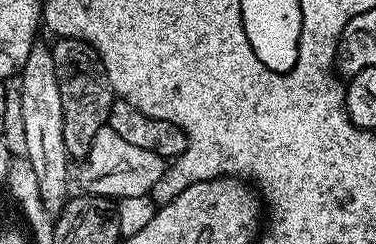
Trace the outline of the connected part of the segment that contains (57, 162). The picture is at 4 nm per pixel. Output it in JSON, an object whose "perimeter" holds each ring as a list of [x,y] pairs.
{"perimeter":[[[42,41],[35,42],[32,53],[28,53],[28,61],[24,61],[18,75],[18,90],[21,93],[21,109],[23,110],[25,156],[31,159],[33,172],[39,182],[40,197],[43,205],[50,213],[61,211],[62,204],[68,198],[66,178],[71,178],[72,167],[67,162],[68,156],[64,145],[64,125],[62,124],[62,106],[60,105],[60,85],[56,77],[54,52]]]}

